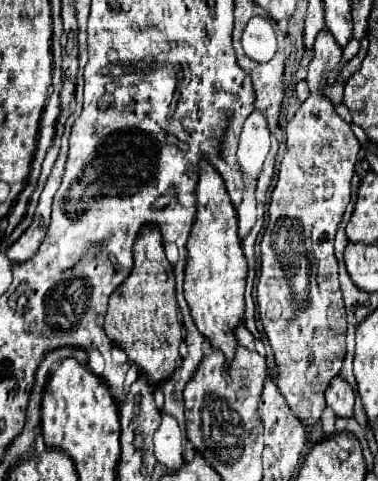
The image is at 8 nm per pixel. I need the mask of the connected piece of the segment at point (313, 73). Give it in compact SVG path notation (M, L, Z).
M322 29L314 43L314 59L308 65L308 99L300 105L296 115L288 121L288 149L282 157L278 183L272 191L272 199L268 205L268 225L262 233L260 243L260 277L256 285L256 299L260 321L264 333L272 345L276 357L276 377L280 385L280 393L286 397L290 409L300 417L304 425L314 425L326 403L324 391L330 385L332 377L338 375L342 367L342 357L346 355L346 311L344 299L338 285L338 261L334 257L334 235L342 221L342 213L350 203L350 179L354 173L354 165L358 161L360 143L350 131L348 123L340 119L334 111L330 99L324 95L326 79L342 61L342 47L334 41L328 29Z

